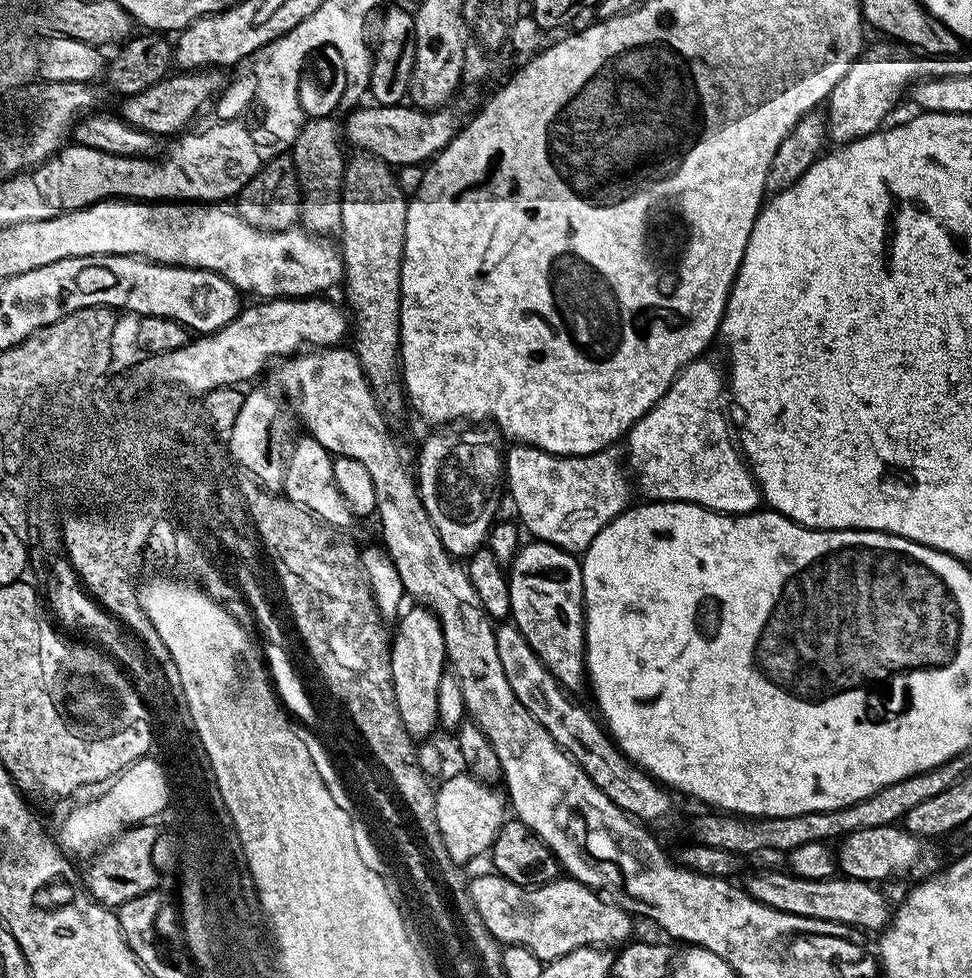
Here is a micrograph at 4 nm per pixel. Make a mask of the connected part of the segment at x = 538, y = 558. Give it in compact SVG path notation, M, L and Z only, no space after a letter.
M533 539L517 551L507 569L510 586L511 623L522 630L522 638L542 658L546 670L569 693L585 691L586 688L586 653L584 650L584 565L573 553L565 548L547 544L545 540Z

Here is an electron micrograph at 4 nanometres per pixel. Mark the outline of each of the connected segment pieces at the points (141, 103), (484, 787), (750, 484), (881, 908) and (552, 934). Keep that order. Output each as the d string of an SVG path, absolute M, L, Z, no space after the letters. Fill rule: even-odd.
M197 70L181 71L178 74L180 76L169 75L138 94L123 97L121 104L124 105L121 106L119 115L125 124L132 128L140 128L157 138L183 133L191 125L188 123L195 118L196 111L221 91L219 74L221 73L216 70ZM171 132L176 133L171 134Z
M464 770L436 788L438 830L453 862L468 866L471 860L478 859L483 852L485 855L491 849L506 819L504 808L506 812L506 800L499 787L477 780Z
M697 358L688 361L674 378L674 382L660 396L659 402L637 424L626 433L628 456L626 464L631 475L640 483L645 497L666 500L685 500L687 504L697 504L715 512L727 512L733 516L744 516L761 507L762 497L752 469L744 459L734 432L728 429L728 420L724 417L726 404L726 372L709 358Z
M788 870L783 871L760 872L750 877L746 885L748 895L774 910L799 916L804 922L846 924L865 933L879 933L888 927L892 919L893 909L890 904L888 908L887 898L876 889L879 887L875 883L847 878L811 880L795 876Z
M499 874L491 875L473 875L470 880L469 892L486 928L494 939L504 946L517 944L523 948L529 948L539 960L547 962L557 960L562 954L570 954L570 950L578 950L579 948L603 949L604 944L623 946L633 939L633 917L625 912L619 903L609 902L602 898L601 893L592 891L585 884L578 883L577 880L557 878L548 884L525 886L510 882L505 876Z

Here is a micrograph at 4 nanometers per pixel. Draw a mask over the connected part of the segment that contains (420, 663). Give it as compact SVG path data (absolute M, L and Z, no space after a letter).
M412 606L412 609L406 612L395 621L397 622L396 633L393 631L390 636L392 650L390 670L392 671L394 698L398 706L398 714L404 723L404 729L413 738L428 738L431 737L428 735L438 728L440 718L438 682L444 677L446 671L442 626L436 613L423 606Z

